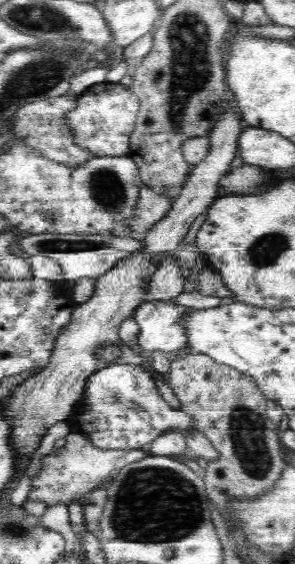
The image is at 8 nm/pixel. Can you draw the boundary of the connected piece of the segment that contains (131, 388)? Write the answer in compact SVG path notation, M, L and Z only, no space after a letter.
M115 364L97 370L89 376L83 396L77 402L73 412L73 422L68 422L70 432L79 432L87 435L87 438L96 447L113 449L141 449L147 443L152 443L163 431L178 430L183 435L187 430L198 432L193 417L179 409L174 409L162 395L155 385L152 376L139 364Z

